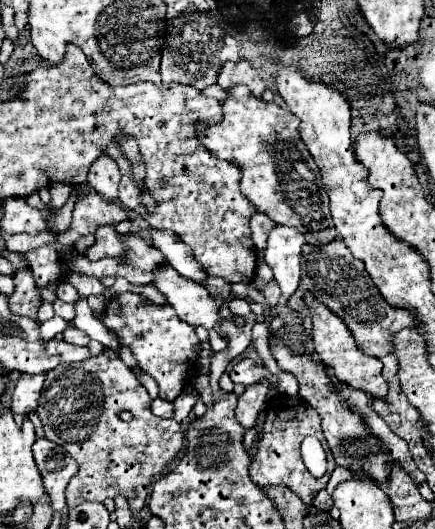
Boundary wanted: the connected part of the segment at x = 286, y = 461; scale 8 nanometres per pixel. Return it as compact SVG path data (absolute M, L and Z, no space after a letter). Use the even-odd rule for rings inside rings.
M284 395L272 397L268 401L268 405L266 405L264 433L262 433L262 439L258 441L256 455L252 457L252 463L250 463L250 477L252 477L252 481L256 481L256 485L260 485L260 487L264 487L264 485L288 485L304 503L308 503L312 499L312 493L318 493L320 489L326 487L328 477L330 477L334 467L336 467L336 463L334 463L332 453L328 451L328 443L324 441L324 433L322 433L322 427L320 427L318 413L302 397L284 397ZM308 435L318 437L320 443L326 449L328 471L326 471L324 479L312 477L310 471L306 469L304 461L302 461L300 443Z

